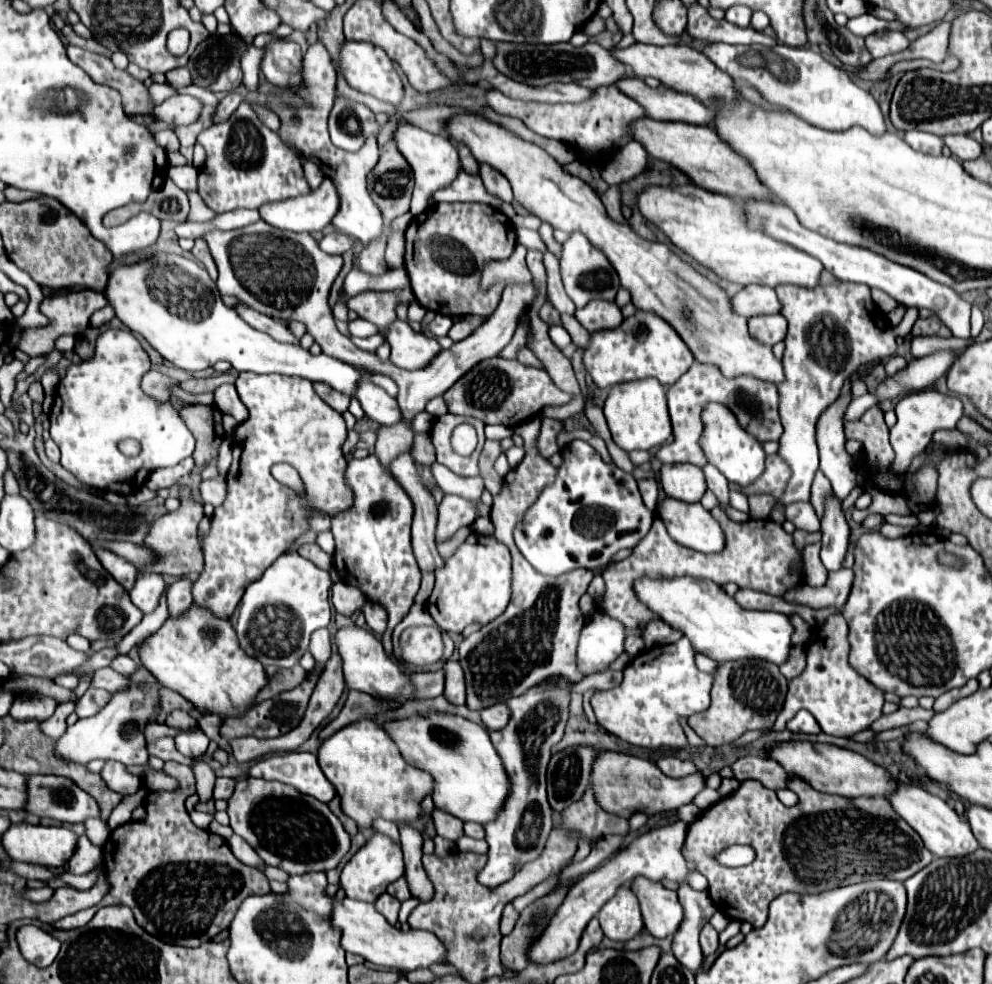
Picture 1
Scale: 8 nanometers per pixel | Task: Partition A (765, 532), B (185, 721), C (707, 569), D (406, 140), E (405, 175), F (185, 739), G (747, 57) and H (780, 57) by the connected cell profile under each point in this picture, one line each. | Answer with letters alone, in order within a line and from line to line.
A C
B
D
E
F
G H

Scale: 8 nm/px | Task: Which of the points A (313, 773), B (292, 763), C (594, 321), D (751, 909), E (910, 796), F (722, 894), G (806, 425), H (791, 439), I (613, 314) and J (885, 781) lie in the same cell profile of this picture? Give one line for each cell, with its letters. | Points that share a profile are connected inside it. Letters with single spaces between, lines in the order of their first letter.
A B
C I
D F
E
G H
J

